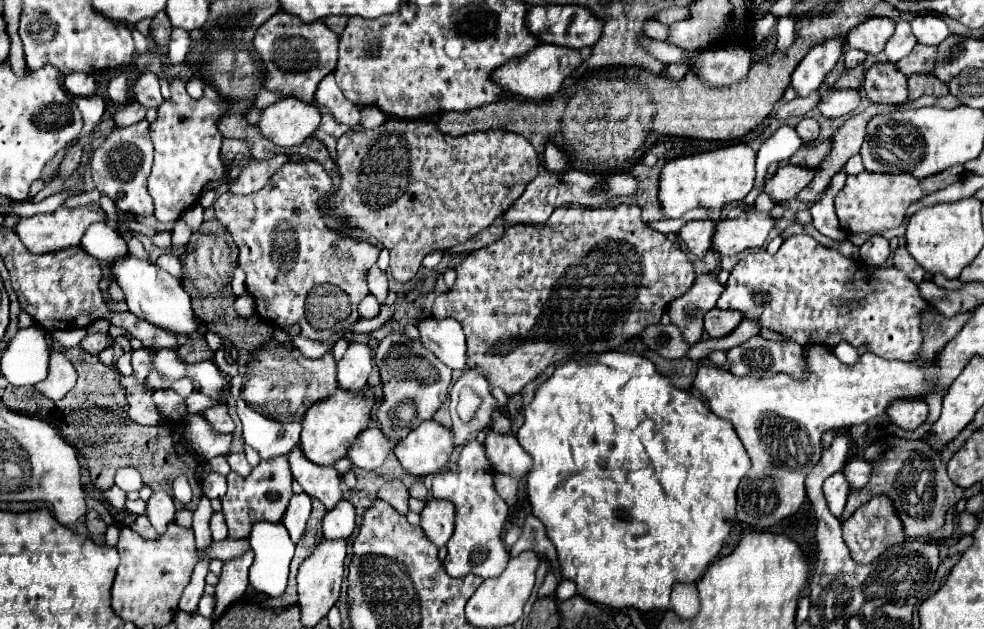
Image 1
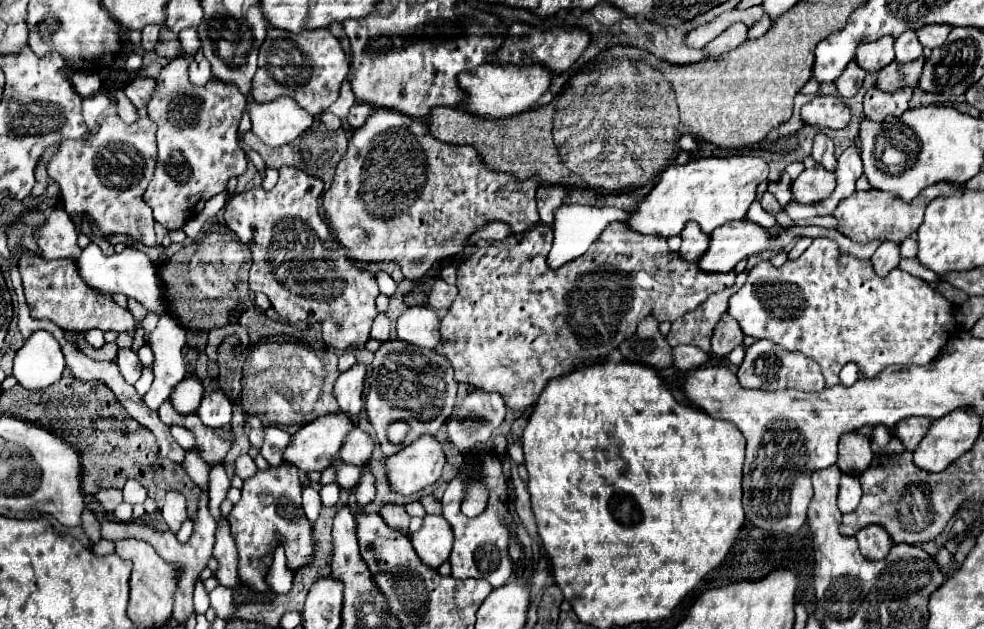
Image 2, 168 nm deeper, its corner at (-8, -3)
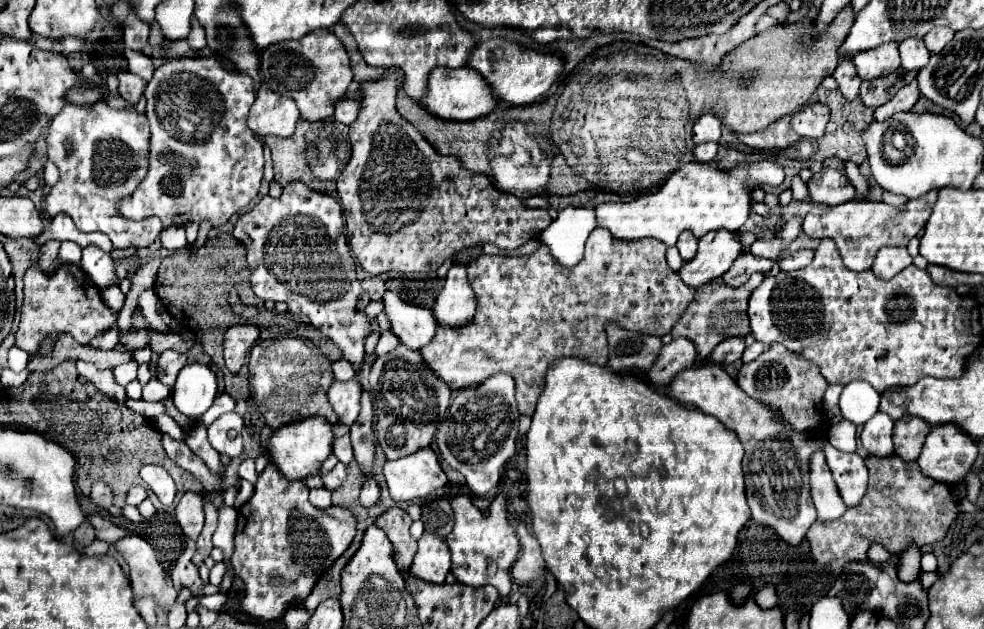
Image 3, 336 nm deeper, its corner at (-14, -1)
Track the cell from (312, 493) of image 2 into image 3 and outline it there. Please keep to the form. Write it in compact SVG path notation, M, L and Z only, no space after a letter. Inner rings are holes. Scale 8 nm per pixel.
M318 487L318 489L310 489L310 501L312 505L316 505L318 509L328 509L332 505L330 501L330 491L324 489L324 487Z

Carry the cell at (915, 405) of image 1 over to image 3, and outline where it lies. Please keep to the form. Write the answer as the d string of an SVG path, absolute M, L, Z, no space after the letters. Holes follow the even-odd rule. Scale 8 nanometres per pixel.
M904 417L894 423L894 451L904 461L916 461L926 435L930 433L932 425L926 421L920 421L920 417Z

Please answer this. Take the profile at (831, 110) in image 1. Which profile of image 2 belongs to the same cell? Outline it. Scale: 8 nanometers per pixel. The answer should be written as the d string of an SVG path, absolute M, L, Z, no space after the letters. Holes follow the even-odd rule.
M816 95L800 109L804 125L820 129L844 129L850 121L850 109L838 97Z

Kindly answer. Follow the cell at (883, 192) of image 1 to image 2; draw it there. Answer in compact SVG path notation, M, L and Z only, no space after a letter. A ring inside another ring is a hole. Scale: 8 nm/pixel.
M934 183L926 189L922 189L910 203L902 203L902 199L898 199L898 197L886 193L886 191L878 191L878 189L856 191L848 199L842 199L832 215L838 221L836 229L842 235L856 241L856 243L866 243L866 241L880 239L880 241L894 241L894 243L900 245L924 221L924 209L928 207L928 203L936 197L952 193L954 189L958 189L958 187L954 187L952 183Z

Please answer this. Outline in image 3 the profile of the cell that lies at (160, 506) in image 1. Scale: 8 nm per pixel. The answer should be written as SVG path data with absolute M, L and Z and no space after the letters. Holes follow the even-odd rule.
M184 493L176 505L176 519L186 537L196 539L204 525L204 511L202 511L202 495Z

